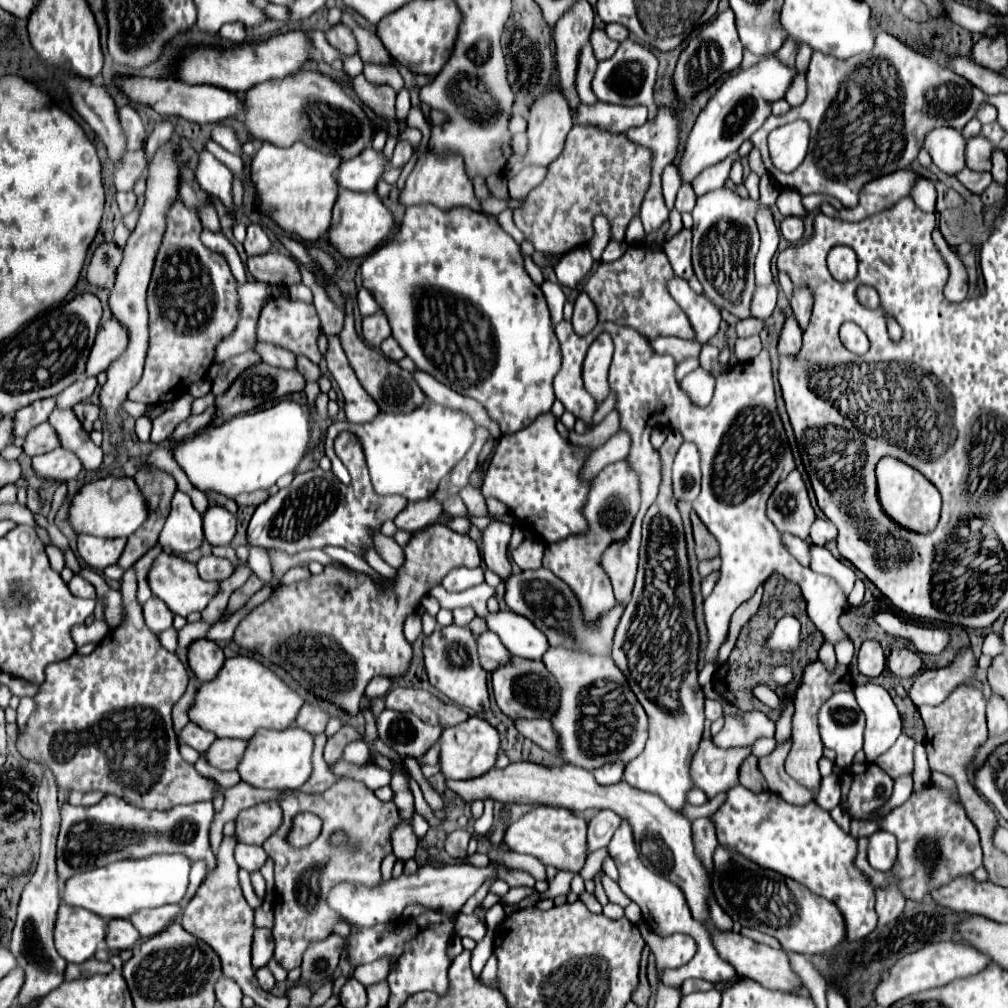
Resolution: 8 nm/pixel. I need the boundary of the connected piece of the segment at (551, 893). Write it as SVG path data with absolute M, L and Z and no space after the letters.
M559 870L547 891L541 894L539 900L554 899L559 895L566 895L570 891L570 884L574 877L573 872Z

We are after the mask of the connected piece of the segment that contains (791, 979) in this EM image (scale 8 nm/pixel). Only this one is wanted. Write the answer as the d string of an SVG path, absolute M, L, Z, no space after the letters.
M703 924L703 926L713 936L713 946L717 948L717 952L721 952L721 958L729 960L729 964L733 964L737 976L749 976L751 980L757 980L761 986L765 986L769 990L795 992L797 988L801 988L801 980L791 970L789 958L783 950L773 950L765 944L757 944L737 932L717 932L717 928L713 924Z

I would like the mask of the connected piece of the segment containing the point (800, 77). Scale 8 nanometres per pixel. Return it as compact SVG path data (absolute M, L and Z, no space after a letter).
M797 74L793 78L793 84L789 86L789 90L785 92L785 100L791 104L791 106L799 106L803 100L805 100L805 92L807 92L807 84L805 84L805 74Z

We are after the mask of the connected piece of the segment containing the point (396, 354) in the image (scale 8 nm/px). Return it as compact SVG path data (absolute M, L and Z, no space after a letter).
M389 336L389 338L381 344L381 352L383 352L389 360L395 360L395 362L399 362L399 360L405 356L405 352L401 350L401 346L397 344L397 340L395 340L393 336Z

